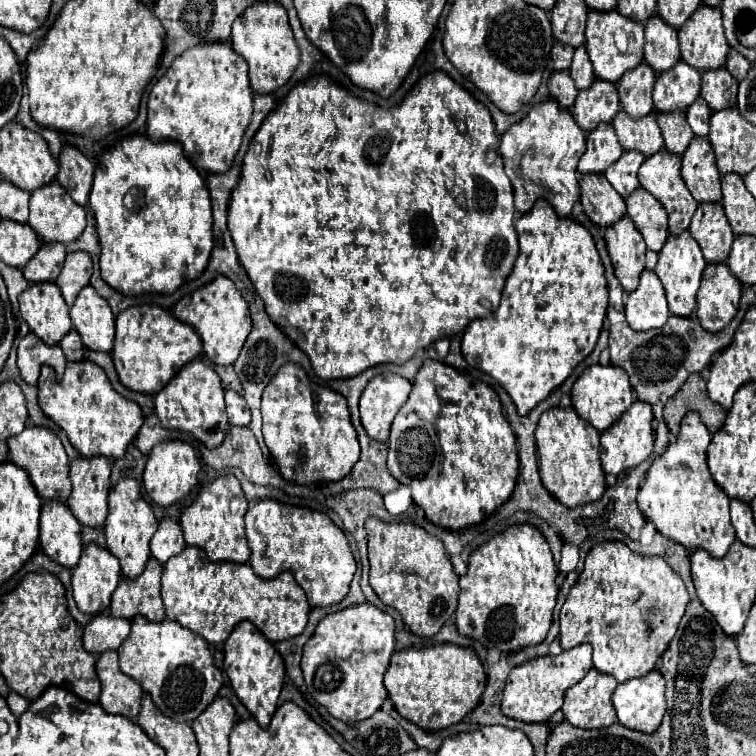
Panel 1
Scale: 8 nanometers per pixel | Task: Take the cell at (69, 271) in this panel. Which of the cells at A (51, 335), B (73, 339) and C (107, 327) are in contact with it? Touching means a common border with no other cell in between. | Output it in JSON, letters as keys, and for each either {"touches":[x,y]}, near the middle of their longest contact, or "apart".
{"A":{"touches":[62,294]},"B":"apart","C":{"touches":[78,294]}}

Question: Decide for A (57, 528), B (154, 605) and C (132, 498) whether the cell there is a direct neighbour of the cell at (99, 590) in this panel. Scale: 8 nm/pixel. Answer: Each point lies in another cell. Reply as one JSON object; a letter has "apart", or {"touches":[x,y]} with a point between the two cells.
{"A":{"touches":[79,559]},"B":{"touches":[112,594]},"C":{"touches":[117,558]}}

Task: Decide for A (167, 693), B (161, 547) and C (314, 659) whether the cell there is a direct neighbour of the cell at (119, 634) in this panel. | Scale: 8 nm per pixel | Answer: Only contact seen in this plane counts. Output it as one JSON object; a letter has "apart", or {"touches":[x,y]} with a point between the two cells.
{"A":{"touches":[127,637]},"B":"apart","C":"apart"}

